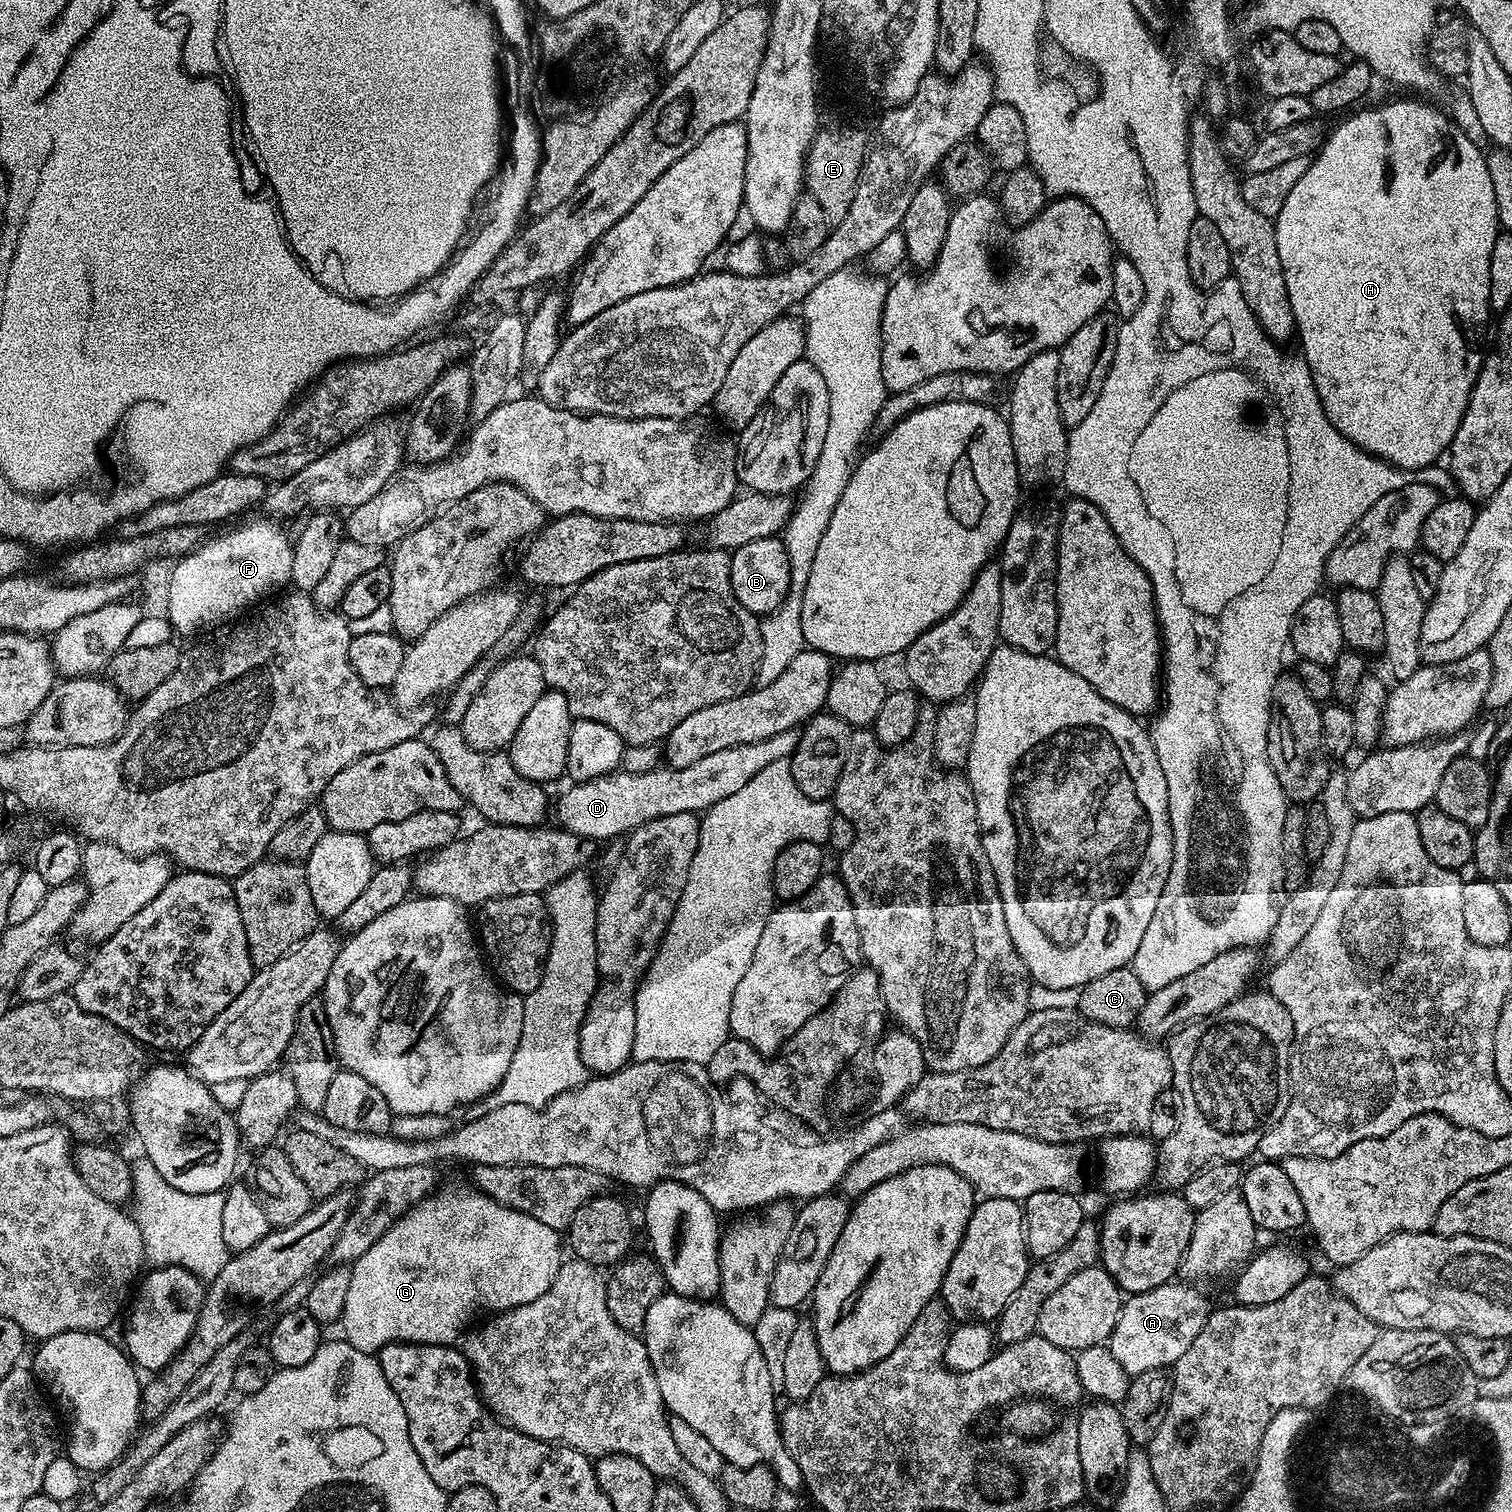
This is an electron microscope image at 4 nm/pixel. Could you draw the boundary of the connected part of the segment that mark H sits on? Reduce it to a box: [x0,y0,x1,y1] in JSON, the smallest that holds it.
[1275,99,1502,470]

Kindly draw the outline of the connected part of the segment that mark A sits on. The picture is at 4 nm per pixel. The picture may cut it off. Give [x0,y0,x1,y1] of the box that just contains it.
[1106,1282,1210,1377]

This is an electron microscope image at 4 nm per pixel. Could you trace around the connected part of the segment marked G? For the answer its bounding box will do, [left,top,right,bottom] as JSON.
[342,1186,562,1354]

